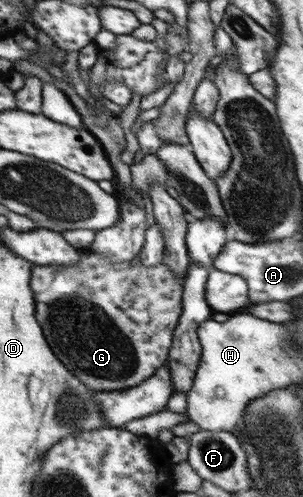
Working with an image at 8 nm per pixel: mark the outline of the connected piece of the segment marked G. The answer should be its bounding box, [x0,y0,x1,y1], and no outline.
[30,249,184,391]

